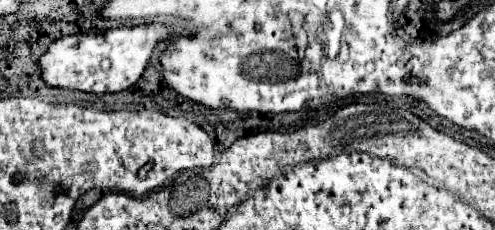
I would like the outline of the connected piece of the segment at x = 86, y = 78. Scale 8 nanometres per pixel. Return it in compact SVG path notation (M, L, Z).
M143 24L135 28L117 28L105 34L75 34L55 40L49 50L39 58L41 80L53 88L79 90L79 92L121 92L133 86L145 72L153 54L153 46L169 38L173 30L163 24Z

